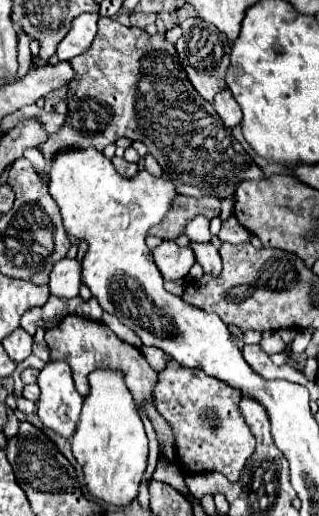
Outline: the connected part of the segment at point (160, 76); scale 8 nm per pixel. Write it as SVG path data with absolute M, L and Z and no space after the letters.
M99 18L99 30L83 54L75 56L71 60L71 66L75 70L75 80L69 84L69 120L65 122L63 130L57 134L51 134L49 140L39 148L45 156L45 160L51 160L55 152L63 148L99 148L103 150L107 144L115 142L119 136L127 136L131 140L145 142L151 156L157 158L163 172L177 180L179 184L193 184L201 188L203 192L223 190L227 186L235 186L243 180L261 180L263 170L251 160L251 156L243 150L243 146L235 140L231 134L231 128L227 128L211 102L199 96L199 92L191 86L183 66L179 64L177 52L171 44L165 42L163 36L145 36L141 28L127 28L119 24L113 18Z

